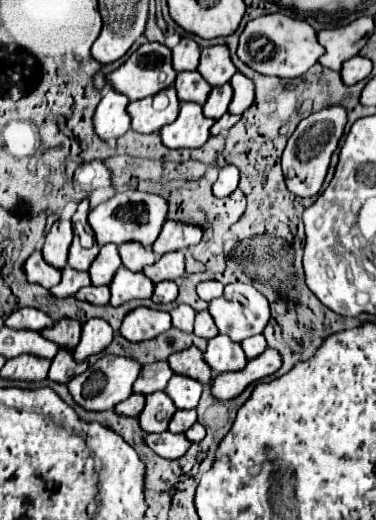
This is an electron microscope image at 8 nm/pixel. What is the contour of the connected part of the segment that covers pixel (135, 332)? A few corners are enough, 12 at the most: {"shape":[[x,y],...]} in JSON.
{"shape":[[138,306],[126,314],[120,334],[142,342],[170,328],[170,314]]}

